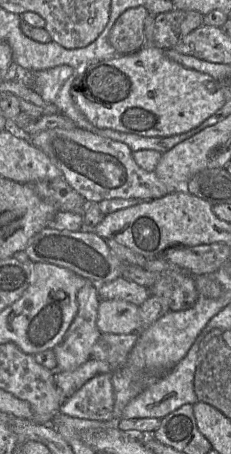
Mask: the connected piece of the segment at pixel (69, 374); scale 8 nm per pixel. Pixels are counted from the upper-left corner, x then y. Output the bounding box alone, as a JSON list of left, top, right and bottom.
[54,358,109,398]

